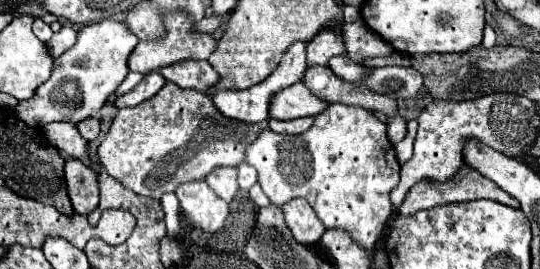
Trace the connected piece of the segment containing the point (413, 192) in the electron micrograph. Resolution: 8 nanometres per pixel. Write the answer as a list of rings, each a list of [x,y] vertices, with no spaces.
[[[463,165],[449,181],[445,183],[435,183],[435,181],[419,181],[417,185],[413,185],[407,193],[407,197],[403,199],[401,207],[399,207],[399,213],[401,215],[413,215],[421,209],[431,209],[431,207],[437,207],[437,205],[445,205],[445,203],[457,203],[457,201],[471,201],[471,199],[491,199],[491,201],[499,201],[503,205],[509,205],[509,207],[519,207],[519,201],[515,197],[511,197],[509,193],[505,193],[499,185],[495,185],[493,181],[489,181],[487,177],[483,177],[479,171],[471,169],[469,165]]]

